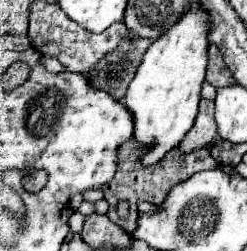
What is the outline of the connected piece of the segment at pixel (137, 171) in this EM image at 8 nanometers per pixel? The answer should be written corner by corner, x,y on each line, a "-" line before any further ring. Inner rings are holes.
126,141
120,151
118,151
118,171
114,175
114,179
110,181
110,185
106,185
102,191
104,191
104,197
108,201
109,208
107,217
114,223
118,223
122,229
126,229
128,233
132,233
132,229
136,227
136,219
138,219
138,211
136,211
136,203
138,201
148,201
148,203
160,203
164,201
164,195
166,191
172,189
172,185
180,183
180,181
186,181
188,177
192,177
196,171
202,171
202,169
216,169
220,167
220,163
216,159
212,159
210,151
208,149
198,149
194,153
180,153
180,149
172,149
170,155
166,155
158,165
154,167
144,167
140,161
138,161
138,145
134,145
134,141
-
120,199
126,199
128,201
128,215
126,217
119,217
116,213
116,203

